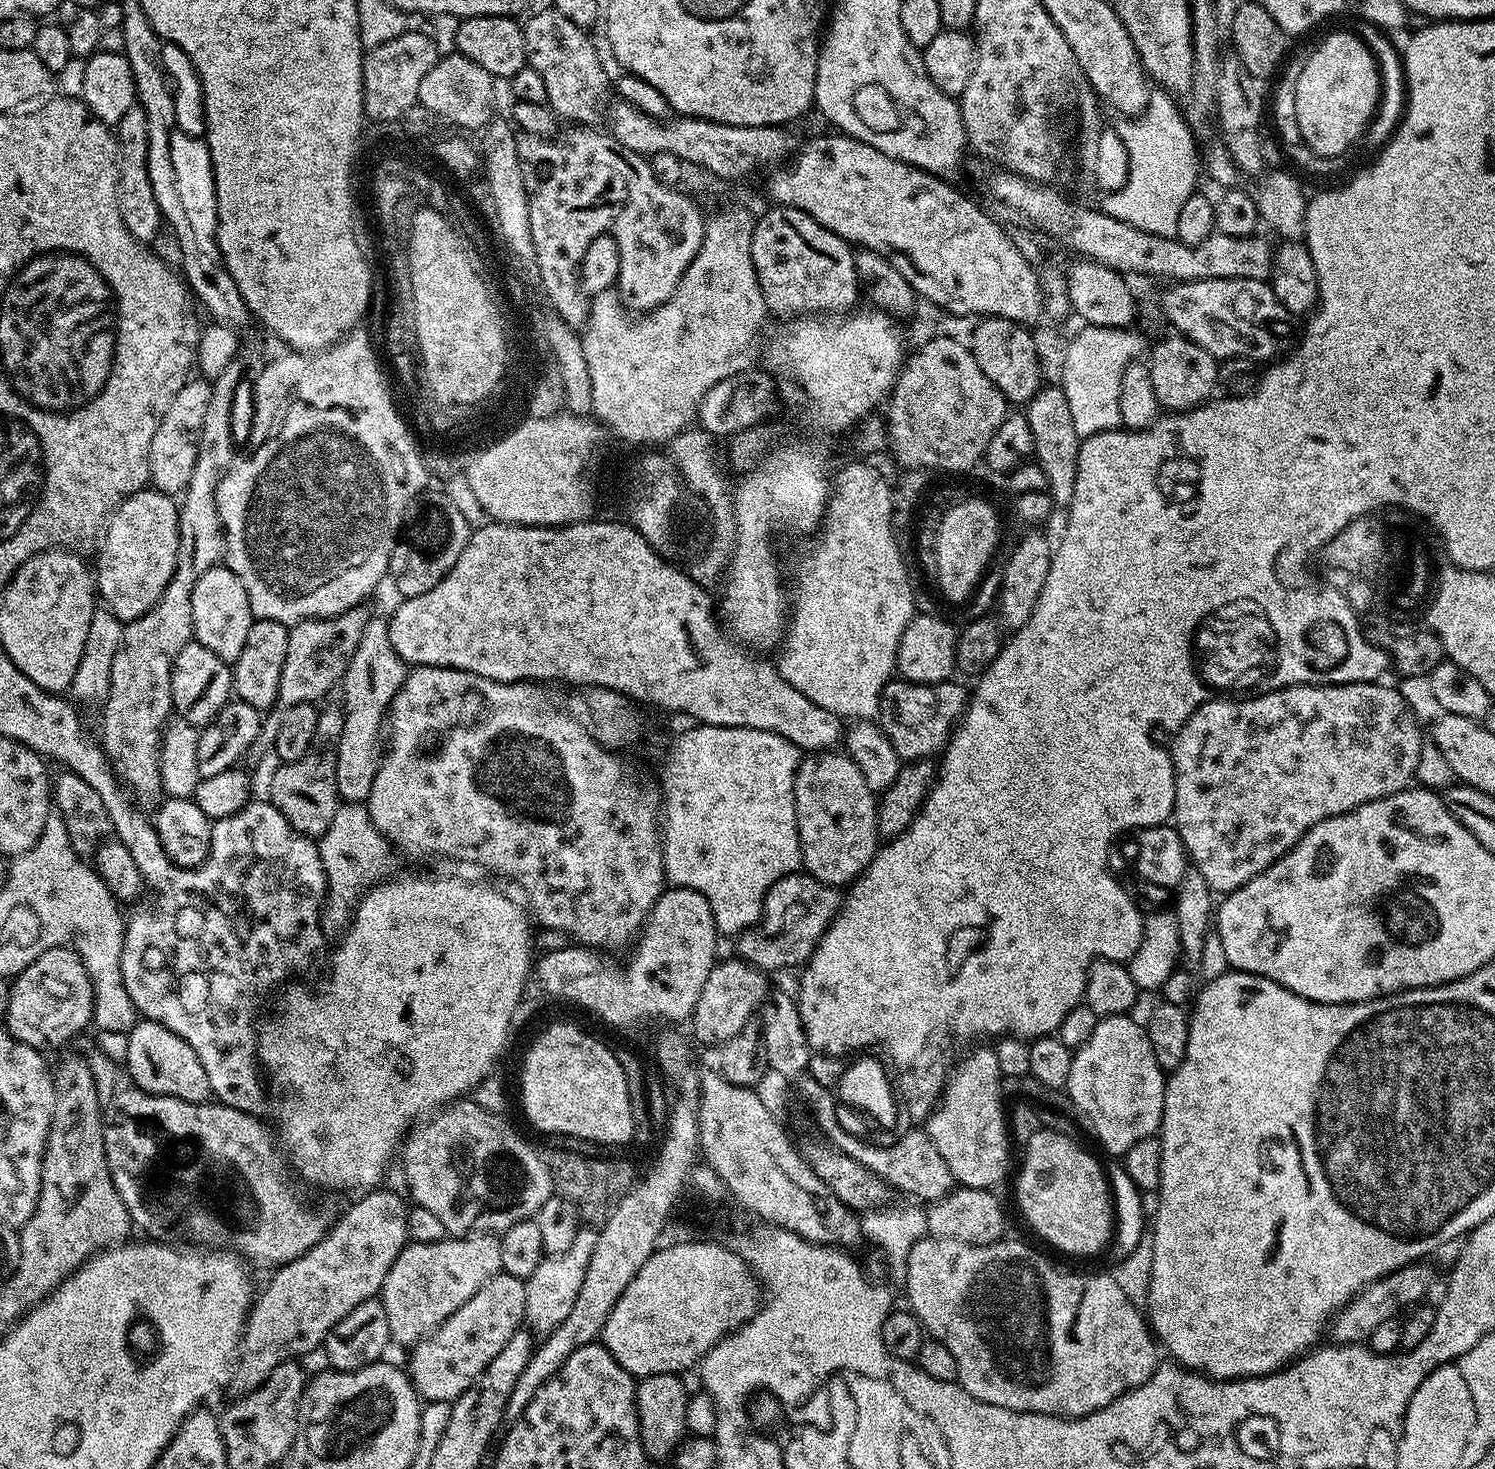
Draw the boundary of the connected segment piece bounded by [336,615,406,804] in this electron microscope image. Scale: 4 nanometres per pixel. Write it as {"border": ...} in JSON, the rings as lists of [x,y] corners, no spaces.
{"border":[[[373,615],[362,632],[362,642],[350,658],[350,666],[344,672],[344,721],[342,742],[338,742],[338,774],[336,785],[341,801],[346,804],[364,804],[374,786],[376,771],[382,755],[382,729],[386,724],[392,699],[404,684],[406,665],[394,648],[390,646],[388,620]]]}

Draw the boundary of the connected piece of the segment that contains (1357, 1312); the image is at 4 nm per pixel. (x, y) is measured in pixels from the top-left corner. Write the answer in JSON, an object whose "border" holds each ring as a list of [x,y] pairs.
{"border":[[[1417,1262],[1370,1282],[1363,1290],[1356,1293],[1344,1307],[1339,1308],[1335,1316],[1331,1317],[1330,1333],[1332,1332],[1333,1341],[1336,1344],[1365,1343],[1370,1338],[1370,1334],[1374,1334],[1374,1330],[1382,1322],[1395,1320],[1405,1310],[1421,1303],[1427,1297],[1424,1295],[1431,1290],[1435,1280],[1436,1272],[1428,1265],[1428,1262]]]}

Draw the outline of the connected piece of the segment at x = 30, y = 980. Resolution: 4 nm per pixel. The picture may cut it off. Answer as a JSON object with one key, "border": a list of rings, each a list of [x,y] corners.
{"border":[[[48,948],[11,981],[8,1009],[2,1018],[6,1031],[31,1048],[60,1048],[92,1024],[96,995],[88,967],[73,948]]]}

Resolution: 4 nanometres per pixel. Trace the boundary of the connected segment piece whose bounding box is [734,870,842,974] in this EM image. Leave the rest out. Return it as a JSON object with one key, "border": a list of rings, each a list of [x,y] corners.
{"border":[[[803,870],[778,878],[764,899],[764,915],[758,926],[744,929],[735,937],[735,955],[753,964],[765,974],[779,968],[796,968],[807,964],[818,942],[826,934],[832,920],[840,912],[842,896],[833,885],[818,882]]]}

